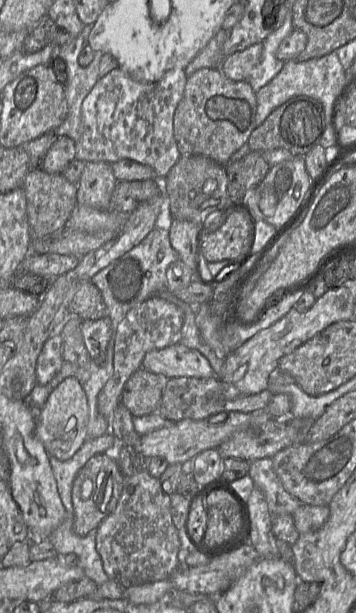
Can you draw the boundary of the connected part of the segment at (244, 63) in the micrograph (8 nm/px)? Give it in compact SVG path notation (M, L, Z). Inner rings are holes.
M262 43L254 44L245 50L225 57L219 69L233 81L246 80L251 71L260 63L262 53Z

